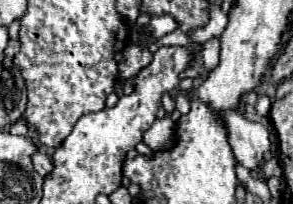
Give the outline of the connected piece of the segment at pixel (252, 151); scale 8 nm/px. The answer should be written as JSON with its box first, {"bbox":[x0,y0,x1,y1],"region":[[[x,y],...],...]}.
{"bbox":[221,112,269,172],"region":[[[225,112],[221,114],[223,122],[227,124],[229,142],[233,146],[233,154],[237,162],[255,172],[263,164],[263,154],[269,150],[269,132],[265,126],[243,118],[239,112]]]}

